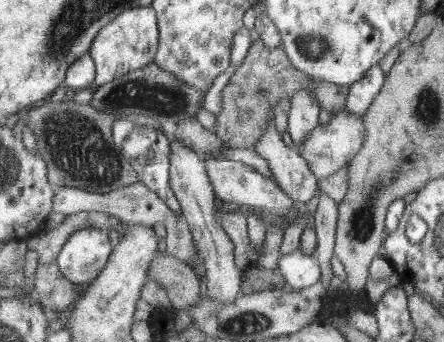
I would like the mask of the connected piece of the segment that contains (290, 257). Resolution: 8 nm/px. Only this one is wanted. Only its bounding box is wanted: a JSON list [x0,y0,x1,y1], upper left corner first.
[277,250,322,290]

